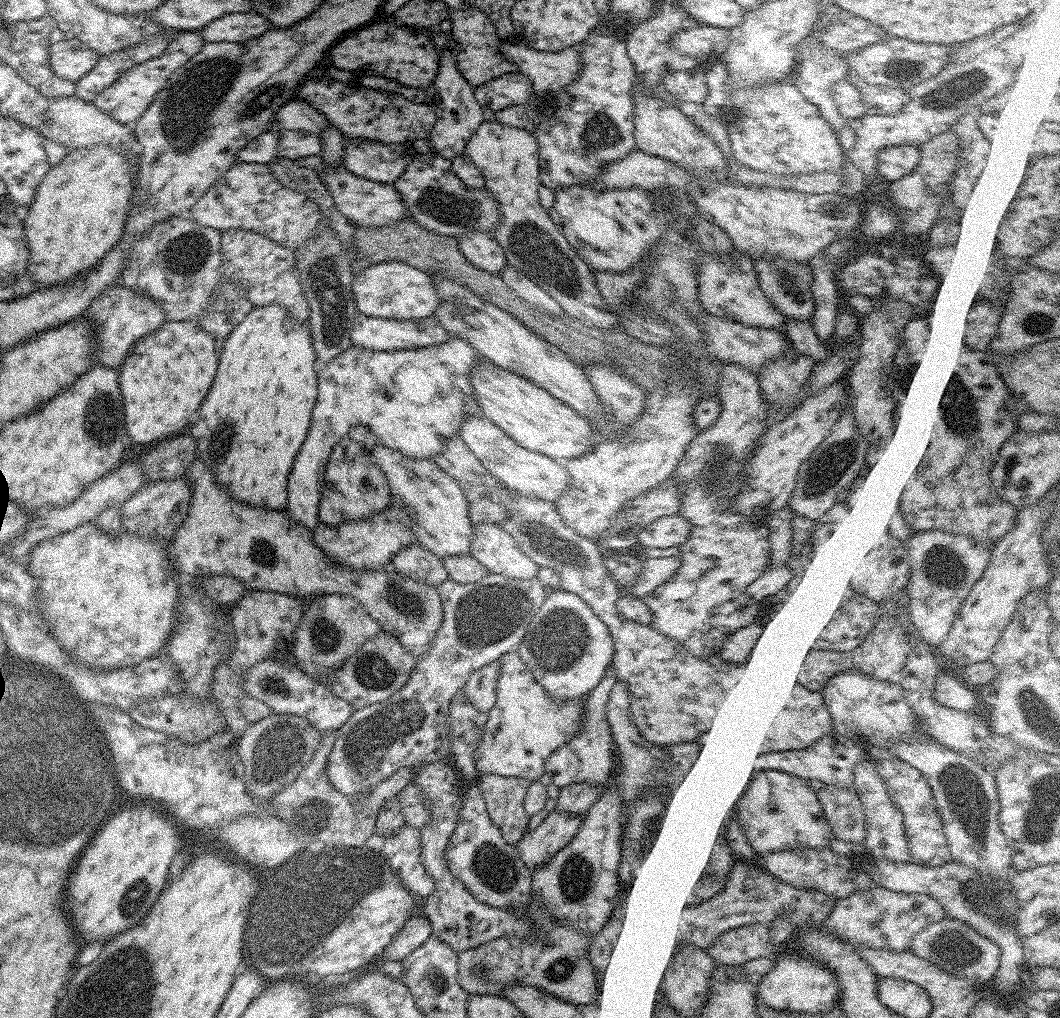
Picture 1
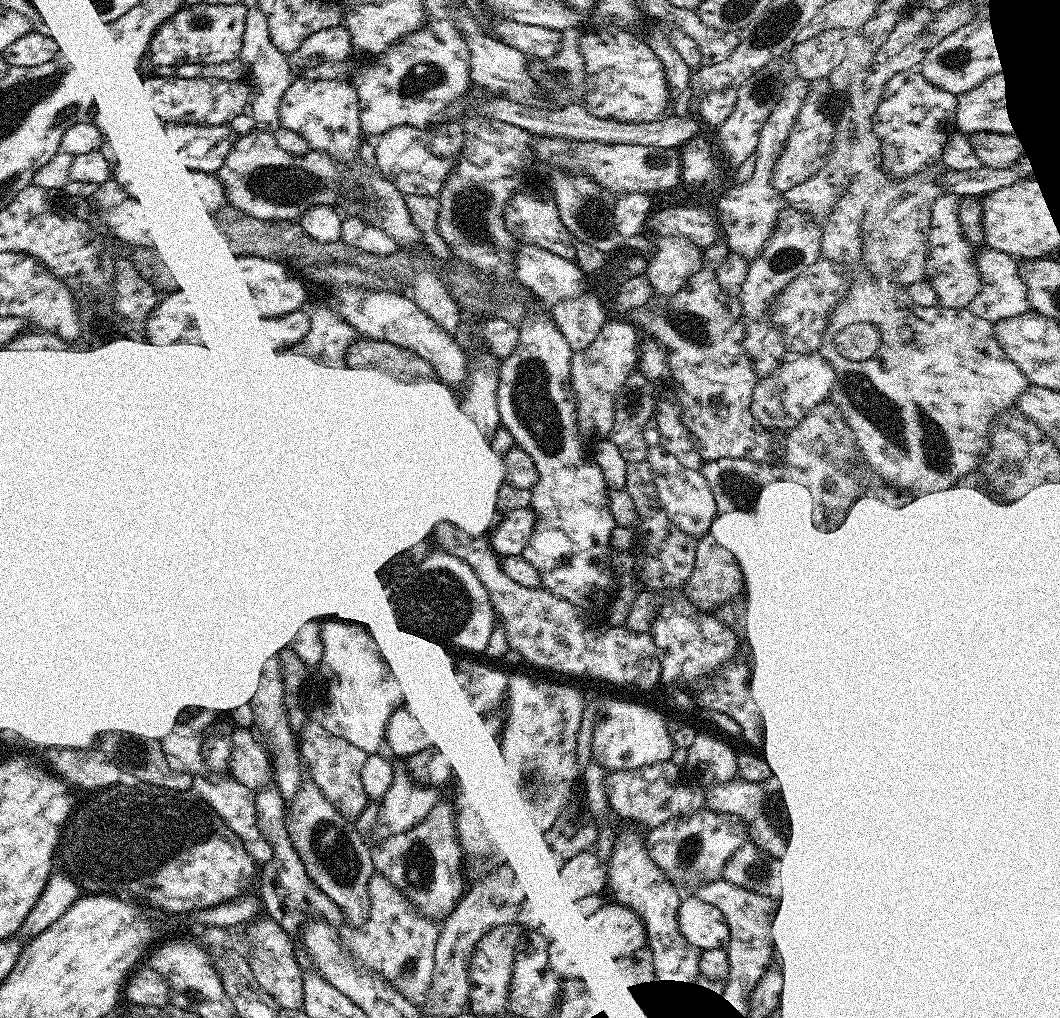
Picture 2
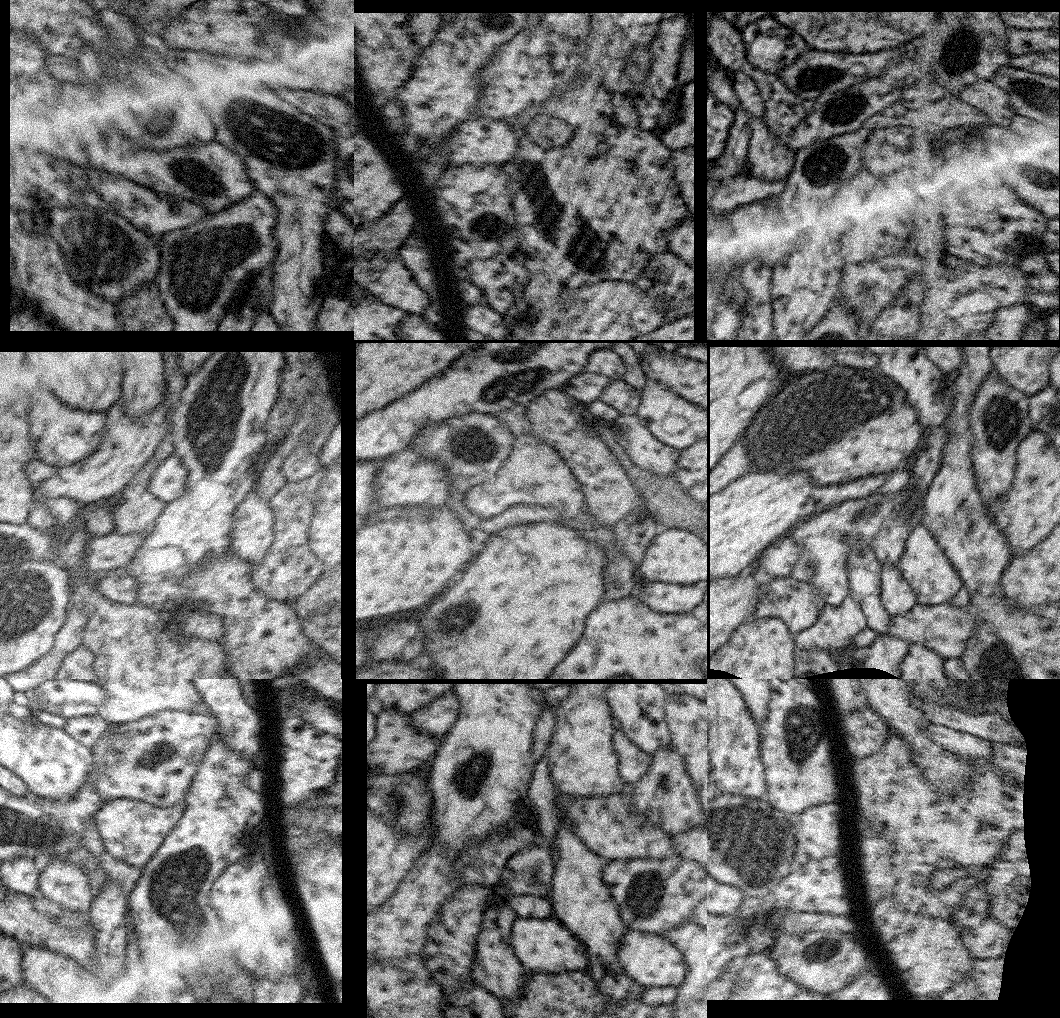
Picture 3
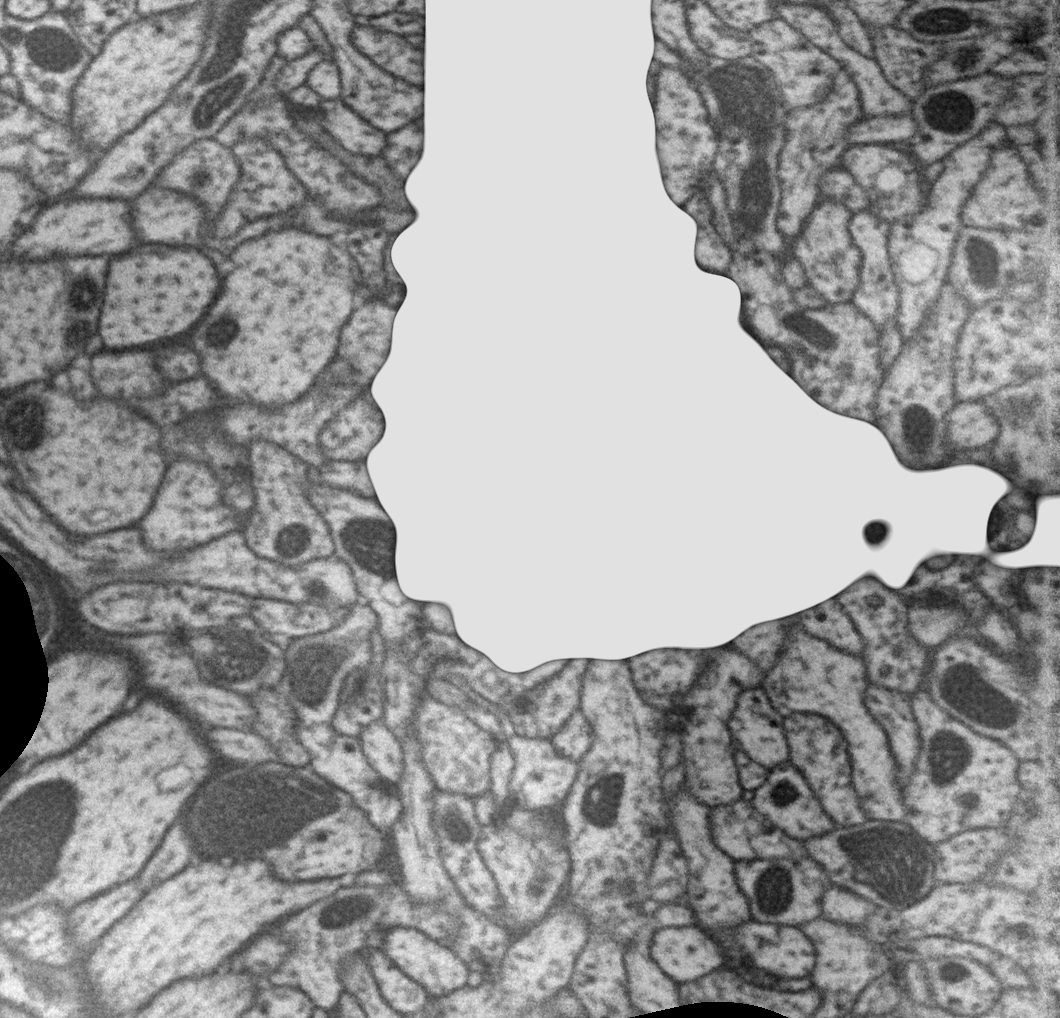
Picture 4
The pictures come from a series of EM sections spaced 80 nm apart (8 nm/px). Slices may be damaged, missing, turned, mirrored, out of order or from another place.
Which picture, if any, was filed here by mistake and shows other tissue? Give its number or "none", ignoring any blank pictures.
none

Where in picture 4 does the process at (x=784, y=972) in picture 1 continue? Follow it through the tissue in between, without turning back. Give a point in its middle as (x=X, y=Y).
(x=686, y=955)

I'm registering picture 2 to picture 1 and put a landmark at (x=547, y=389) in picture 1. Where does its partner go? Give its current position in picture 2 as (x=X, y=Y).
(x=395, y=339)

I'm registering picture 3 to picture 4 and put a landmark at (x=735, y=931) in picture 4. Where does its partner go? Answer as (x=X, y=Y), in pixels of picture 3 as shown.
(x=601, y=936)

